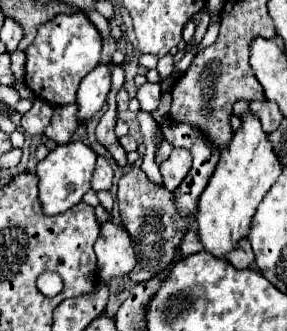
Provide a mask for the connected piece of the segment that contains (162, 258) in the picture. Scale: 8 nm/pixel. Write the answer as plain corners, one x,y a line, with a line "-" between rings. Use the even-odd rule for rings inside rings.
130,166
130,170
120,178
118,202
120,202
122,224
130,234
138,258
128,278
138,284
150,280
152,276
156,276
156,272
162,272
164,266
172,264
174,252
182,242
184,234
188,232
188,228
192,226
192,220
182,218
180,212
176,212
176,202
172,200
172,192
168,192
162,186
154,186
138,166

